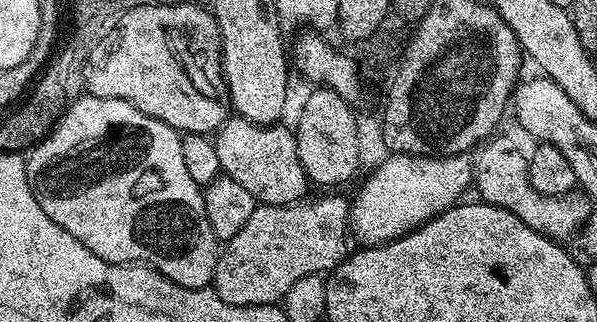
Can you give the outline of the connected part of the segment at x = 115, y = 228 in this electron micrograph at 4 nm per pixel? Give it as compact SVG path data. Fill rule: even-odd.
M84 94L68 104L60 117L60 121L52 129L52 133L27 153L28 181L32 187L32 192L36 195L38 206L42 206L42 210L46 210L46 214L50 214L50 218L54 222L58 222L58 226L62 226L62 230L74 234L74 238L78 238L78 242L82 242L90 251L98 254L98 258L111 264L151 266L178 286L206 288L213 283L218 257L218 241L214 230L210 230L210 218L206 218L206 202L204 201L202 185L194 182L194 178L190 178L190 173L186 170L186 161L182 158L180 138L181 133L177 132L175 128L150 114L146 114L141 108L135 108L128 100Z

